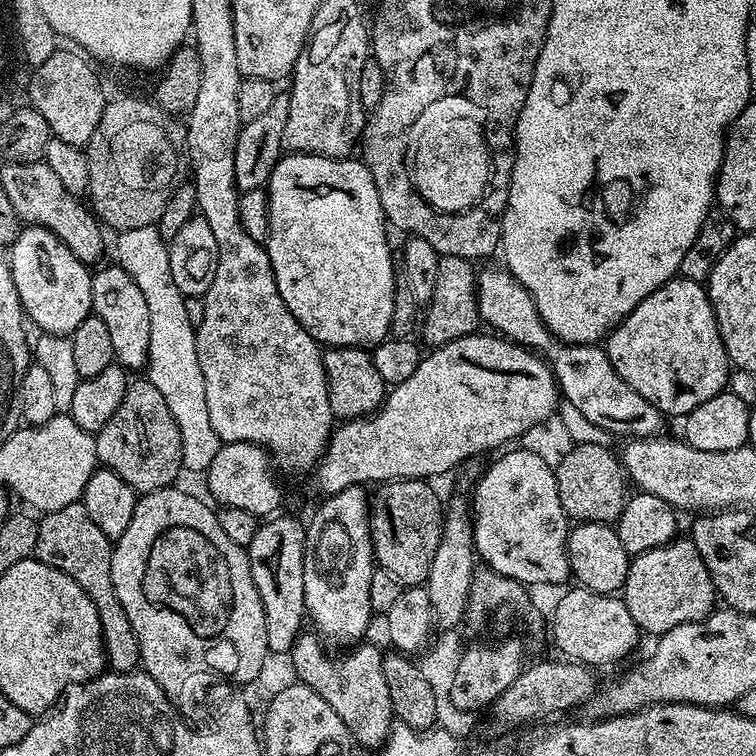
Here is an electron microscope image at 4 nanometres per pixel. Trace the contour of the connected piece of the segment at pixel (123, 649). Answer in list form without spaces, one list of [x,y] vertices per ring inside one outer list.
[[[82,502],[62,506],[62,510],[45,512],[38,520],[38,542],[34,553],[35,559],[46,566],[54,566],[62,570],[94,602],[98,610],[98,622],[102,626],[104,654],[106,664],[113,672],[134,672],[141,667],[140,643],[138,634],[134,634],[134,626],[130,626],[130,618],[118,599],[118,590],[114,590],[114,578],[110,574],[113,541],[108,539],[96,523],[86,514],[86,506]]]

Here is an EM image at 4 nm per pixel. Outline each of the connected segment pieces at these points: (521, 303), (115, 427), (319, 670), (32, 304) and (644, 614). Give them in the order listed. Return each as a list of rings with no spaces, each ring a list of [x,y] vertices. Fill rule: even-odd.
[[[481,267],[476,277],[476,293],[481,321],[485,325],[489,324],[492,327],[489,329],[505,340],[521,344],[544,357],[552,369],[563,399],[579,409],[587,421],[616,438],[655,436],[661,431],[662,413],[620,377],[607,351],[600,344],[563,344],[548,329],[546,322],[542,322],[542,314],[538,314],[538,306],[534,306],[534,298],[530,298],[526,286],[509,274],[507,268]]]
[[[147,378],[133,379],[129,383],[126,398],[122,398],[110,422],[106,422],[106,426],[102,426],[102,430],[95,433],[95,437],[97,461],[114,474],[118,474],[118,478],[122,478],[122,482],[126,482],[126,486],[130,486],[138,494],[170,488],[179,481],[176,479],[184,468],[182,434],[178,434],[178,422],[174,422],[174,414],[170,414],[170,406],[166,406],[166,398],[162,398],[158,386],[151,384]]]
[[[304,630],[294,642],[290,659],[292,668],[296,671],[295,679],[322,694],[322,698],[326,698],[326,702],[334,706],[334,714],[338,714],[338,718],[346,722],[353,741],[359,747],[361,744],[364,748],[379,750],[392,733],[394,717],[389,687],[386,686],[383,674],[385,653],[368,643],[357,643],[351,650],[345,651],[348,652],[345,656],[328,656],[329,649],[325,641],[315,631]]]
[[[37,224],[21,227],[6,259],[24,315],[40,327],[41,333],[71,337],[86,317],[93,315],[89,265],[74,258],[74,254],[70,254],[70,250],[50,230]]]
[[[677,538],[654,550],[646,550],[631,557],[622,589],[622,599],[626,610],[630,610],[630,618],[634,618],[641,633],[653,632],[653,637],[658,638],[662,633],[674,630],[674,626],[705,620],[714,611],[715,604],[712,603],[717,603],[718,597],[706,570],[706,562],[702,562],[694,542],[690,538]]]

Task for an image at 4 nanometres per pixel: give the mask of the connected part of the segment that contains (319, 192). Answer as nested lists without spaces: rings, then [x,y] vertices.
[[[297,152],[295,154],[281,155],[280,161],[274,166],[274,170],[270,174],[266,185],[268,193],[268,205],[270,206],[270,234],[266,241],[268,250],[268,257],[270,258],[270,266],[274,270],[274,278],[278,282],[278,294],[282,294],[282,302],[286,302],[286,306],[290,310],[290,314],[294,314],[294,318],[298,318],[298,322],[305,330],[308,331],[321,345],[328,348],[363,348],[365,350],[371,349],[373,346],[382,343],[383,340],[389,339],[392,331],[392,315],[394,314],[394,298],[396,297],[396,285],[398,283],[398,268],[392,265],[392,248],[388,245],[388,232],[390,233],[389,225],[384,218],[384,211],[382,210],[382,202],[378,198],[378,186],[374,186],[374,178],[370,174],[370,170],[364,164],[363,159],[356,158],[337,158],[334,156],[307,156],[304,152]]]

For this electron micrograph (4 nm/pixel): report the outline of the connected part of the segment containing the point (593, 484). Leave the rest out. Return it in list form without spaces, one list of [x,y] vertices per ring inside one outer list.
[[[577,444],[562,458],[560,464],[555,466],[556,481],[558,482],[558,498],[562,498],[564,513],[573,521],[589,524],[612,524],[619,520],[624,502],[630,495],[630,484],[626,479],[624,466],[619,455],[612,453],[611,447],[594,444]]]

